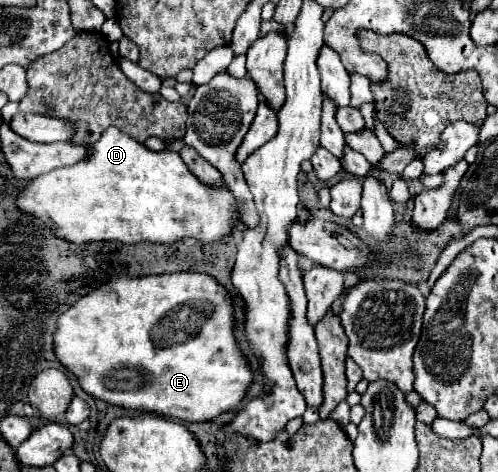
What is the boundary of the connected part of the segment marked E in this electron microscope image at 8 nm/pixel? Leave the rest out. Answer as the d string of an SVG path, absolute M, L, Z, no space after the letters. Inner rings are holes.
M207 273L115 277L89 291L57 319L53 343L57 359L77 377L87 395L167 419L211 421L237 407L253 381L253 373L233 337L233 305L229 295Z

